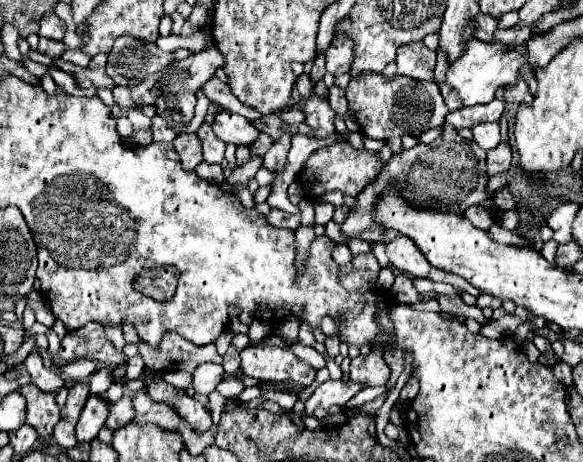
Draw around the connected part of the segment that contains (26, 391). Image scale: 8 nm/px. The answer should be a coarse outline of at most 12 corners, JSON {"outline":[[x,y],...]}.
{"outline":[[34,384],[18,388],[26,398],[26,424],[50,438],[60,420],[56,396]]}

